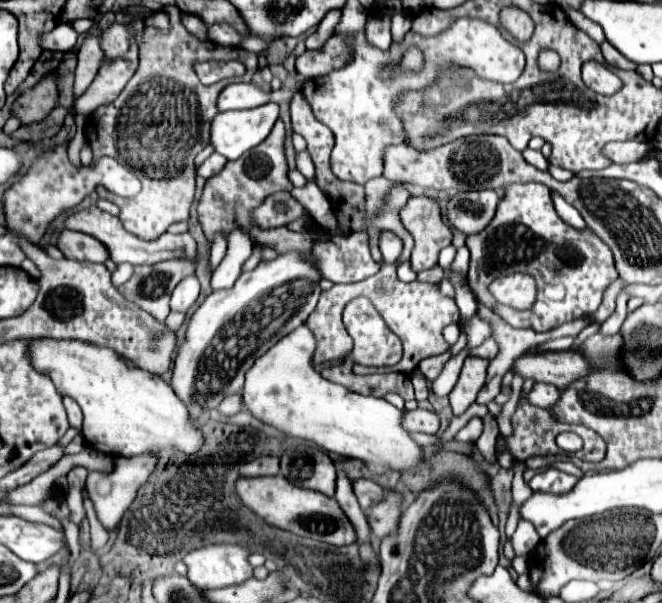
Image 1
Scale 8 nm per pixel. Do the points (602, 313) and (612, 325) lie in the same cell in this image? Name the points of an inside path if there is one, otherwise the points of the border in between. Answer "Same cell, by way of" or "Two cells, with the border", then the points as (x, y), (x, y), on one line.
Two cells, with the border (602, 325), (610, 316), (612, 316), (612, 314), (614, 314), (616, 307), (615, 301), (617, 295), (624, 289)

